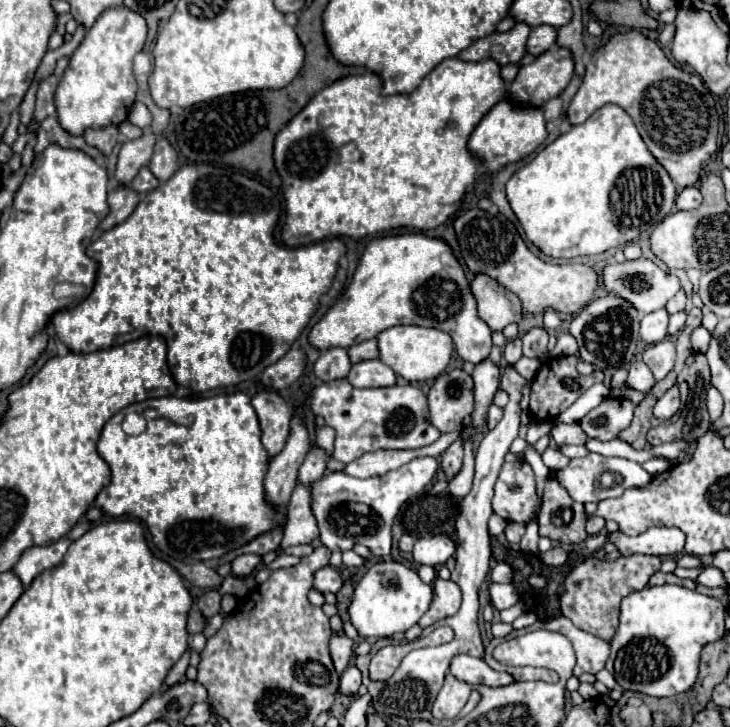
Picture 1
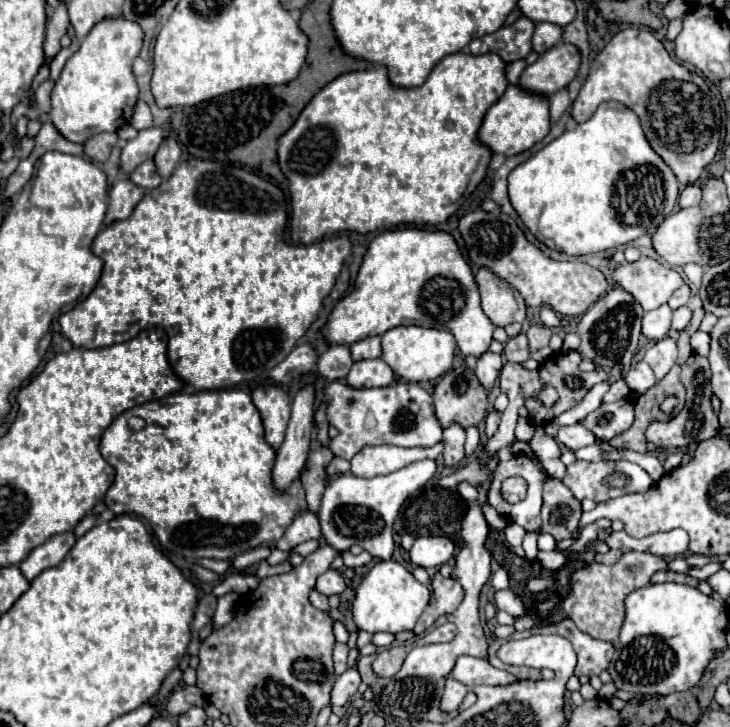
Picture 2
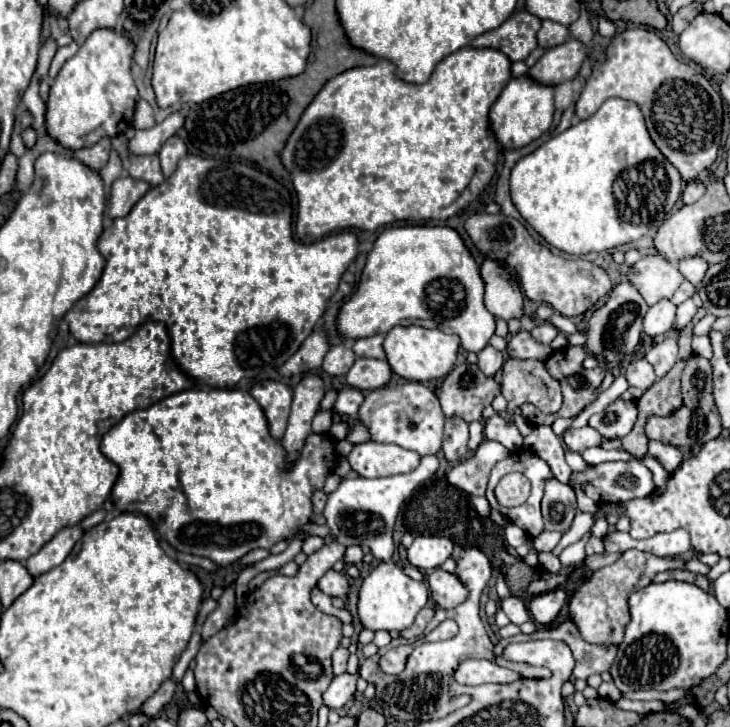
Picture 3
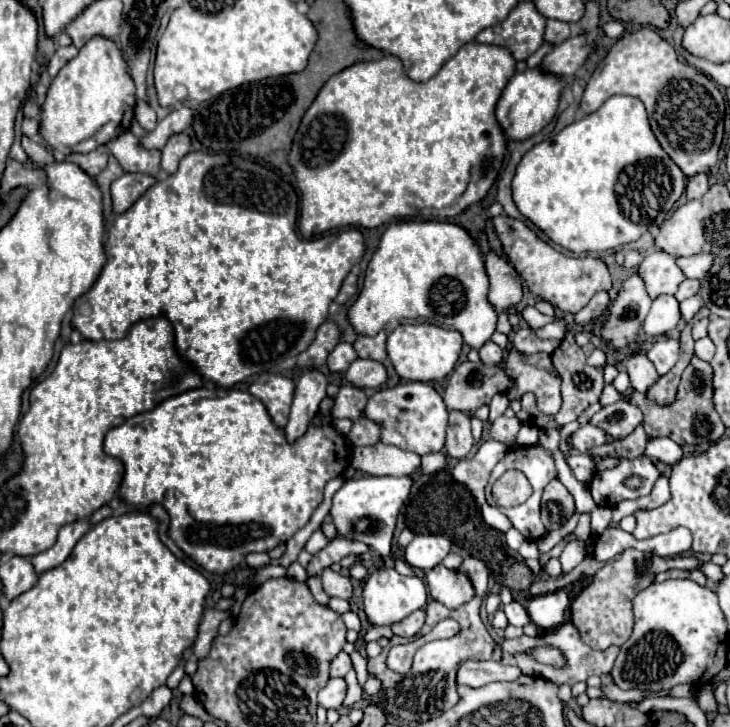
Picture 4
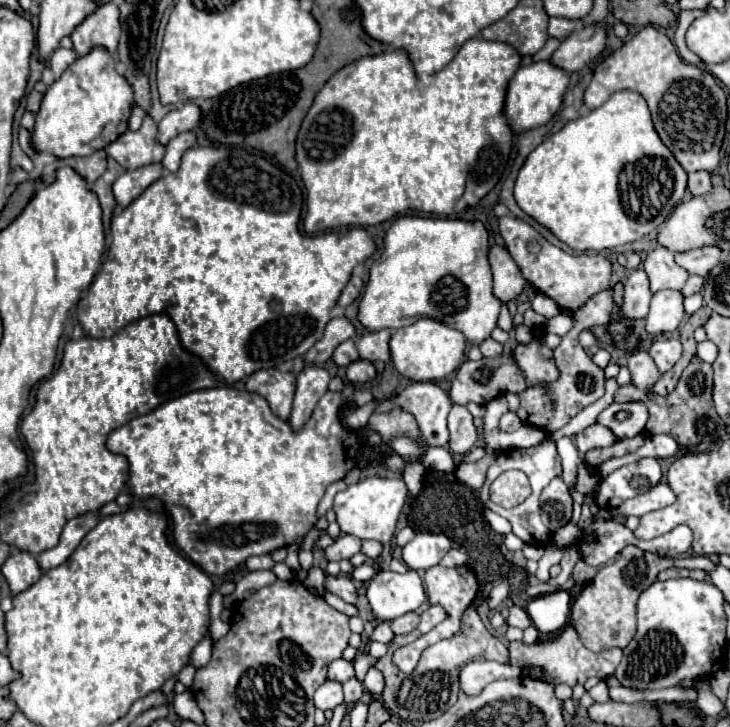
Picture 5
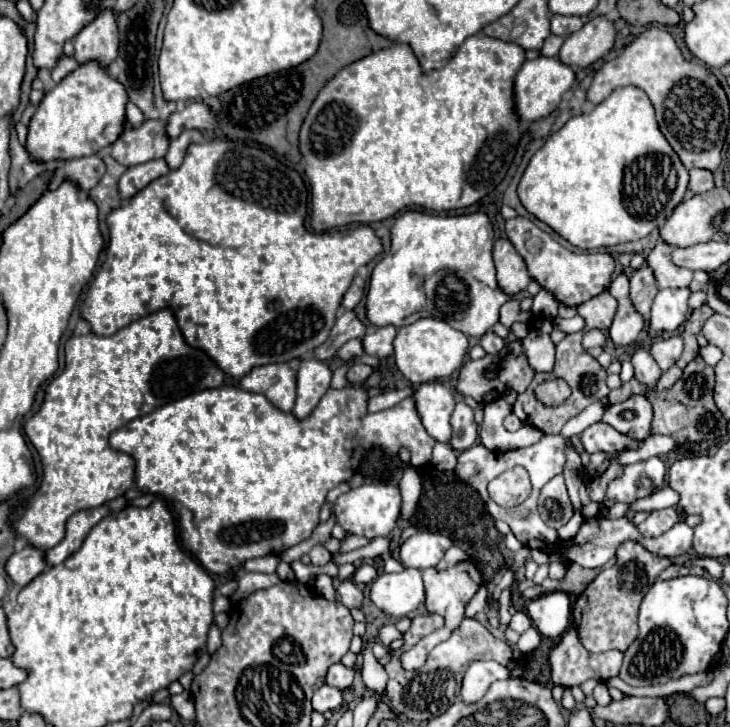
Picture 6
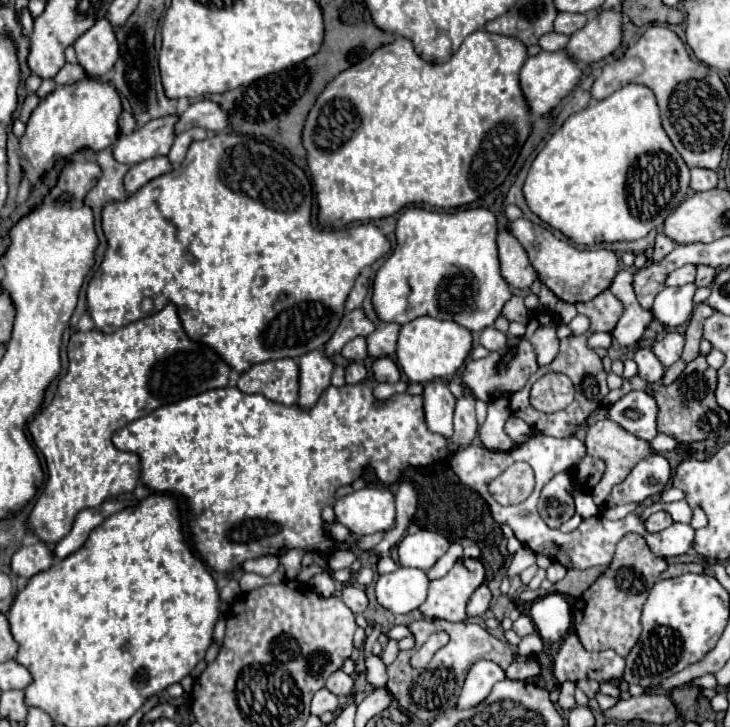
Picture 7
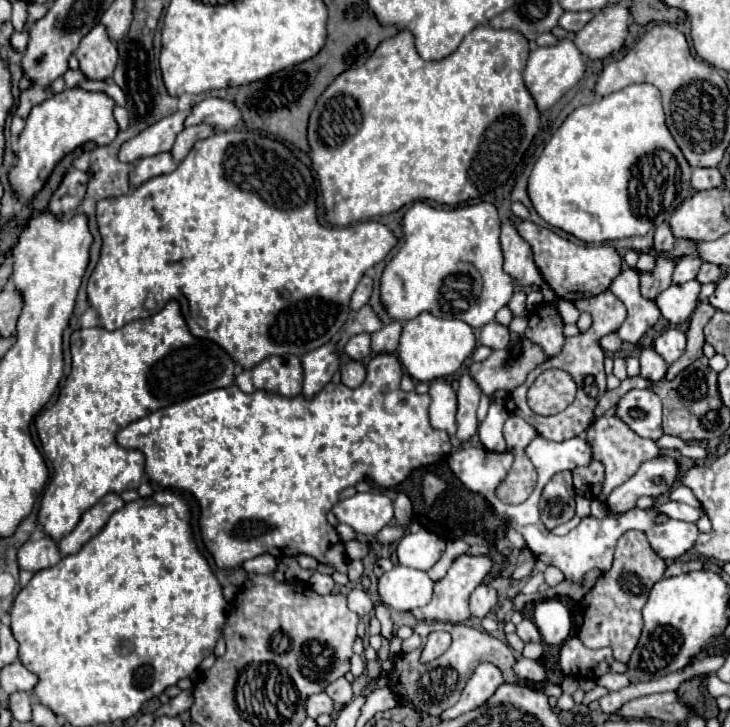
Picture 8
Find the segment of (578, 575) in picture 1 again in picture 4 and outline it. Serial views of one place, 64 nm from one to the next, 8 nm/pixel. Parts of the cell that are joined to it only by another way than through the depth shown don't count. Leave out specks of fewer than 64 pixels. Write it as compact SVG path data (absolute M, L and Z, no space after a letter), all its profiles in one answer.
M628 548L622 552L618 560L606 562L602 570L594 574L594 580L574 598L570 610L572 610L572 624L578 628L580 638L594 650L606 650L608 646L622 646L634 624L632 616L632 598L648 588L654 582L654 576L658 572L666 572L670 568L684 568L694 570L698 568L700 560L696 556L690 558L660 558L656 554L640 552L636 548Z

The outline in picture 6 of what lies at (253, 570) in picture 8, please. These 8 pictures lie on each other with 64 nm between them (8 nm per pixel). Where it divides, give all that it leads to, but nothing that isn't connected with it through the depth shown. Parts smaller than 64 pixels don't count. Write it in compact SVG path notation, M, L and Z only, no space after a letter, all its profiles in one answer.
M262 556L262 558L250 558L244 562L244 568L248 572L276 572L278 558L276 556Z

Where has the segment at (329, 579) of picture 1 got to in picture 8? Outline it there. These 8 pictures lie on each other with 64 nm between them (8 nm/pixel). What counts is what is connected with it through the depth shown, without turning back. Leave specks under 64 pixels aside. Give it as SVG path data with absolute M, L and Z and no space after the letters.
M352 588L346 594L346 600L348 600L348 608L360 616L372 612L372 600L368 598L366 590L362 590L362 588Z

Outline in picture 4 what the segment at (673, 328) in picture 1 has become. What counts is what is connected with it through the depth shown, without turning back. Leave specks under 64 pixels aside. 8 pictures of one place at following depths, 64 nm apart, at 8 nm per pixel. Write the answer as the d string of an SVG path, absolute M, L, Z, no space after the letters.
M692 296L692 298L684 300L684 302L680 302L680 314L682 314L682 320L684 320L684 322L692 320L692 316L694 316L700 308L702 308L702 302L700 302L696 296Z

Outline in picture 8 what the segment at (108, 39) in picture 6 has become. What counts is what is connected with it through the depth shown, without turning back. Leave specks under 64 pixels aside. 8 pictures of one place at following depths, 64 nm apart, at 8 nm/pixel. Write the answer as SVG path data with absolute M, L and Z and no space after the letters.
M96 24L88 36L80 40L76 58L80 60L80 70L90 80L104 80L112 76L118 62L118 50L114 40L108 40L108 32L104 32L102 24Z

